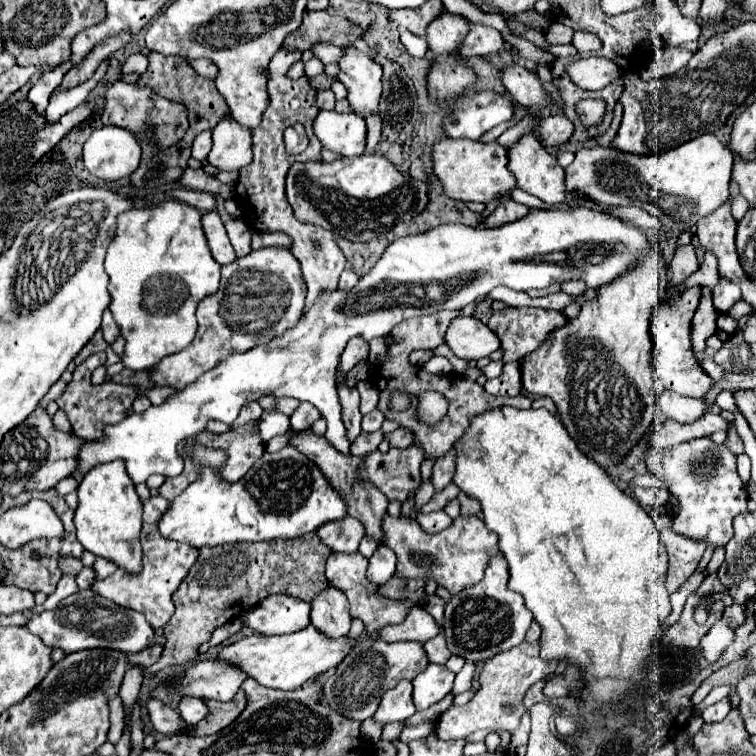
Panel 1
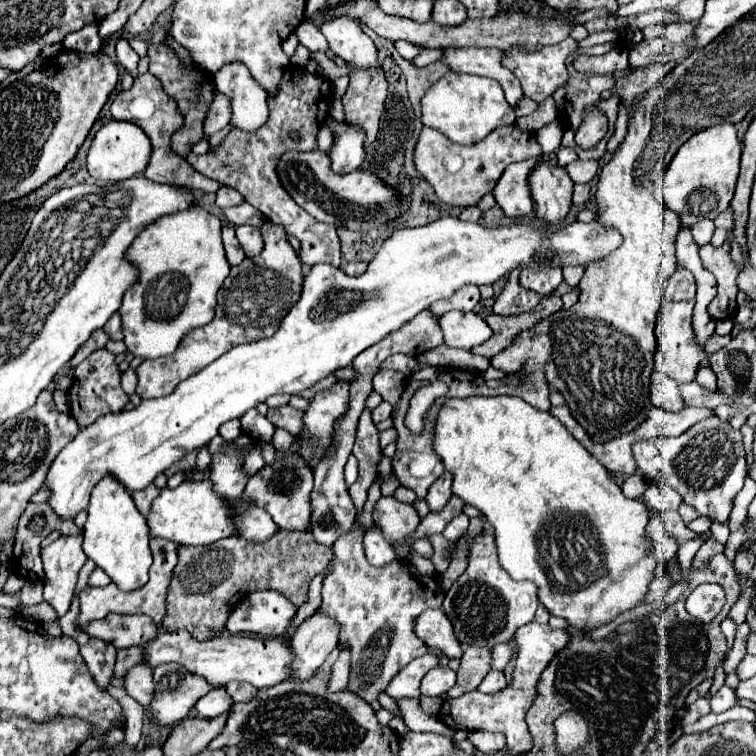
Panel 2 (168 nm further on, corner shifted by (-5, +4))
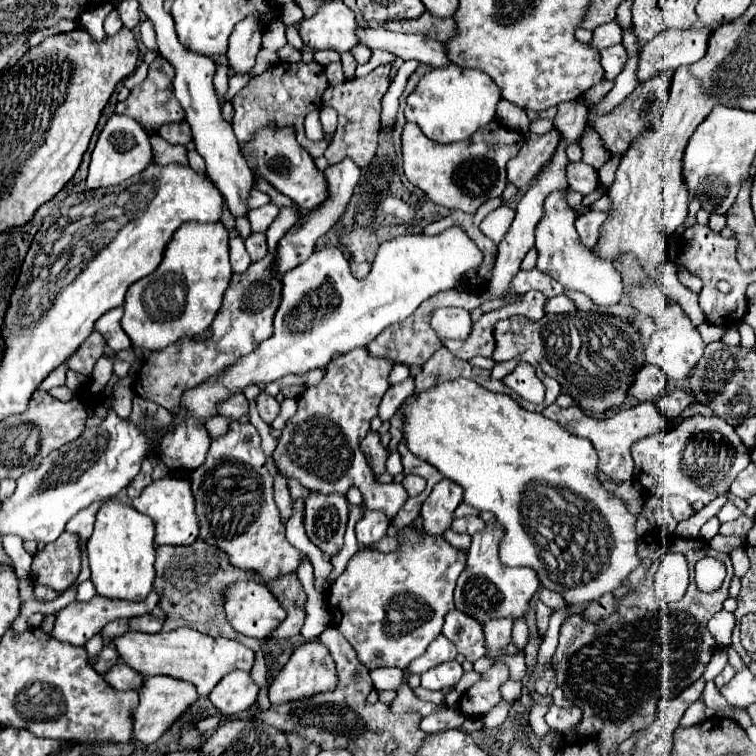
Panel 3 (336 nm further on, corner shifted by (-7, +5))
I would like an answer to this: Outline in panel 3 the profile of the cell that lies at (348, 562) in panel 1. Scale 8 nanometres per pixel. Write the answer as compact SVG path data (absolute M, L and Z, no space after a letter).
M410 527L400 531L402 547L396 553L380 553L374 549L360 547L344 573L332 583L328 591L328 609L332 613L332 625L350 641L360 663L374 671L378 667L398 667L404 669L412 659L420 657L426 647L440 635L442 619L448 611L454 609L452 593L456 579L466 567L466 555L462 549L450 547L442 537L418 535Z

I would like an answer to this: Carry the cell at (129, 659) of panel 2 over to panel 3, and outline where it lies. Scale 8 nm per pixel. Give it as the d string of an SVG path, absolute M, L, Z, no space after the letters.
M110 645L110 647L104 647L104 649L100 651L100 655L98 655L98 659L92 663L92 667L94 667L100 675L104 675L104 673L110 671L110 667L114 667L118 661L120 661L120 655L118 655L118 651Z

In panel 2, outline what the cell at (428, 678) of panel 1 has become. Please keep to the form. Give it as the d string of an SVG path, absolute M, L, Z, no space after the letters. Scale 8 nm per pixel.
M444 666L432 668L424 678L422 678L422 696L442 696L456 684L456 672Z

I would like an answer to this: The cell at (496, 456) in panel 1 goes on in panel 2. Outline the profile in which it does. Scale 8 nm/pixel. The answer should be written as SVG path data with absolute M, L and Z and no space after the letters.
M518 396L446 398L446 402L442 404L442 408L440 408L438 416L436 416L434 446L432 448L442 458L444 470L450 472L452 478L454 478L452 492L458 498L462 498L464 504L470 504L470 506L476 506L478 510L482 510L482 514L492 524L494 536L496 536L496 546L498 546L500 566L514 580L530 580L530 582L534 582L538 586L540 604L544 604L552 616L566 618L576 628L596 628L596 626L604 626L604 624L612 622L618 614L638 606L644 600L644 596L648 592L648 584L654 578L652 572L656 568L656 560L652 556L652 544L650 544L650 538L644 532L644 528L646 528L646 524L650 520L648 518L648 510L646 510L646 506L640 500L626 498L622 494L620 486L610 480L606 468L550 412L536 410L536 408L528 406L528 402L524 402Z

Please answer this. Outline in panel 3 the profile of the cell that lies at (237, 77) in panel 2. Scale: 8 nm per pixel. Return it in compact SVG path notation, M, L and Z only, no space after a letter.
M246 19L234 27L230 35L228 45L228 67L234 71L234 75L250 75L252 67L256 63L256 53L260 49L262 31L258 31L258 25L254 19Z

